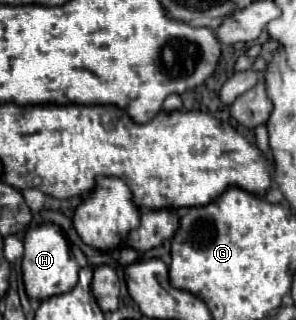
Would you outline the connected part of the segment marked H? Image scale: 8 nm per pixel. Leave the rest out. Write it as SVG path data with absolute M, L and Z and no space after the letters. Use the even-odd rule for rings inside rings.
M44 223L30 229L24 237L24 259L22 259L22 275L26 293L30 299L48 299L58 293L68 293L78 282L80 267L70 255L68 241L64 231L54 223Z

